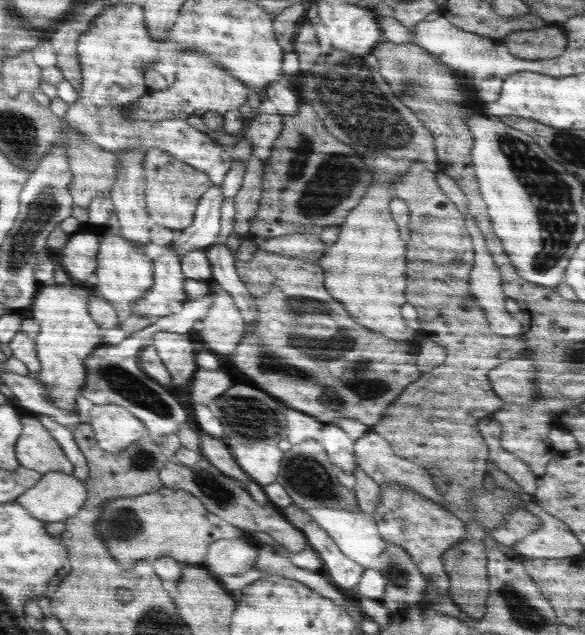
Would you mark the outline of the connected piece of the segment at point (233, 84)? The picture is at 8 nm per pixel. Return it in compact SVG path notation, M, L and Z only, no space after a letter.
M184 49L178 57L178 73L176 81L162 91L154 90L146 93L146 97L136 100L136 105L130 104L125 111L133 119L158 121L162 119L186 119L194 111L218 112L223 116L226 112L236 111L242 103L247 101L248 89L243 81L229 76L229 71L222 69L215 61Z

